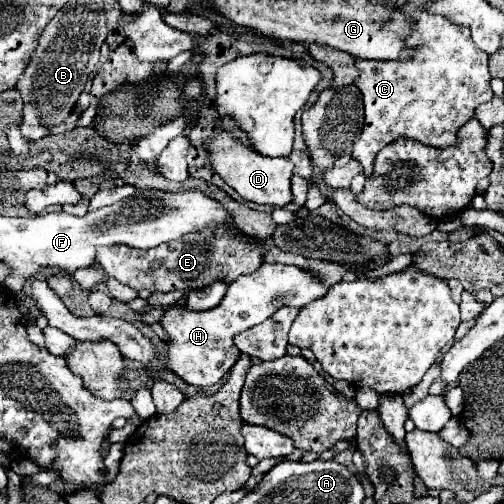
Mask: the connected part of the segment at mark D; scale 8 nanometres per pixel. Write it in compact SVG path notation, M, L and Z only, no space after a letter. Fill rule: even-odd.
M220 132L218 136L206 140L204 148L208 152L214 170L230 188L234 188L242 196L242 200L256 202L256 204L270 204L276 208L284 208L286 204L292 202L290 178L292 178L294 164L290 162L290 158L258 156L256 152L252 152L252 148L240 144L228 132Z

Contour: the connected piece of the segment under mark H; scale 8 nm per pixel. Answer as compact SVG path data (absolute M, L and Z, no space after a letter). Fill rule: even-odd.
M262 262L262 266L248 274L238 276L232 284L228 284L224 300L204 312L192 312L182 306L172 306L160 318L160 326L166 330L166 368L178 374L184 382L196 388L208 388L220 382L230 368L240 358L238 348L234 346L234 336L262 324L268 320L278 308L304 308L312 300L318 300L328 292L328 286L314 276L312 272L290 266L290 264L276 264L276 262Z

